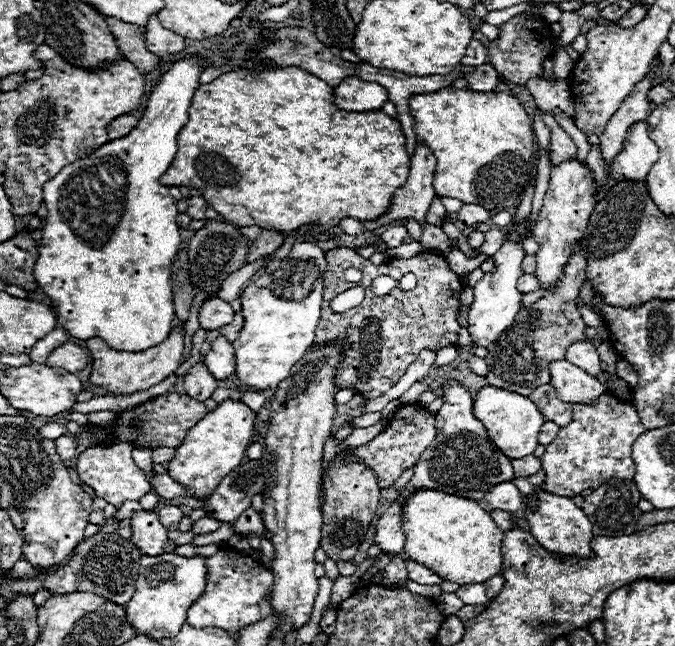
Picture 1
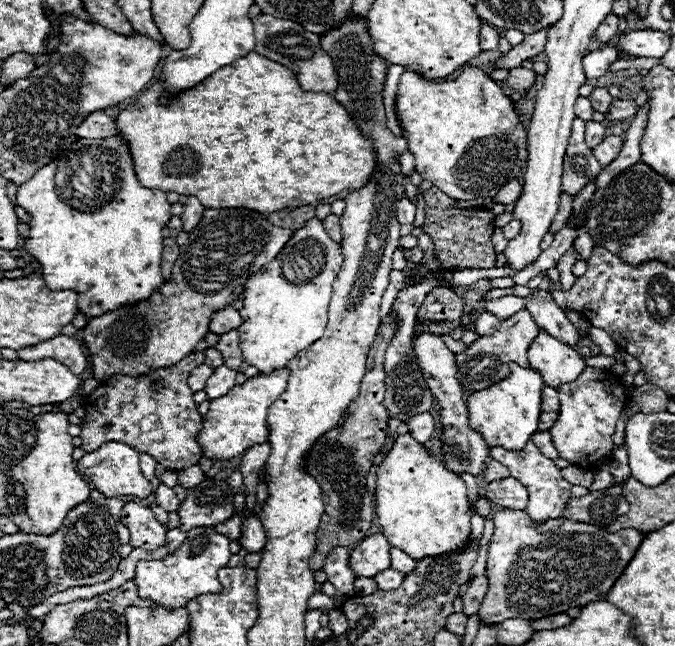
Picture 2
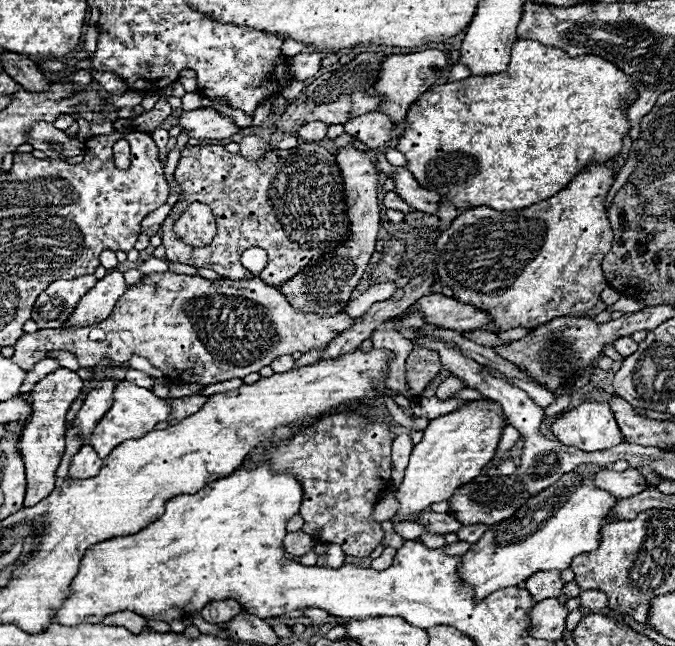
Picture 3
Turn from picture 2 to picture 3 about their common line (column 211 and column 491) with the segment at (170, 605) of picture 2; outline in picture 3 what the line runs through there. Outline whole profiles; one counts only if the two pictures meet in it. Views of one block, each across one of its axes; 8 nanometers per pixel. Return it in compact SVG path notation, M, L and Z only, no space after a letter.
M586 464L574 472L566 472L556 484L528 500L510 520L488 528L484 536L462 554L458 574L464 584L474 588L474 602L480 602L496 590L518 586L534 572L566 570L572 558L596 550L604 516L616 504L614 496L594 486L592 474L596 470L600 468Z

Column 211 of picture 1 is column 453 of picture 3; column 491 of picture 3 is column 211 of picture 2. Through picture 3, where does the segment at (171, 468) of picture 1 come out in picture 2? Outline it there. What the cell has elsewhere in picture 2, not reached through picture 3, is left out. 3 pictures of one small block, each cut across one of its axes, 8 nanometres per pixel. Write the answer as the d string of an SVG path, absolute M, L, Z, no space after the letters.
M288 368L274 370L270 376L258 374L256 378L248 378L244 384L234 386L228 394L214 398L210 402L208 414L202 416L202 430L198 432L198 444L202 448L202 454L210 460L232 460L244 450L264 444L268 440L268 424L266 414L268 408L278 396L284 392L288 380Z

